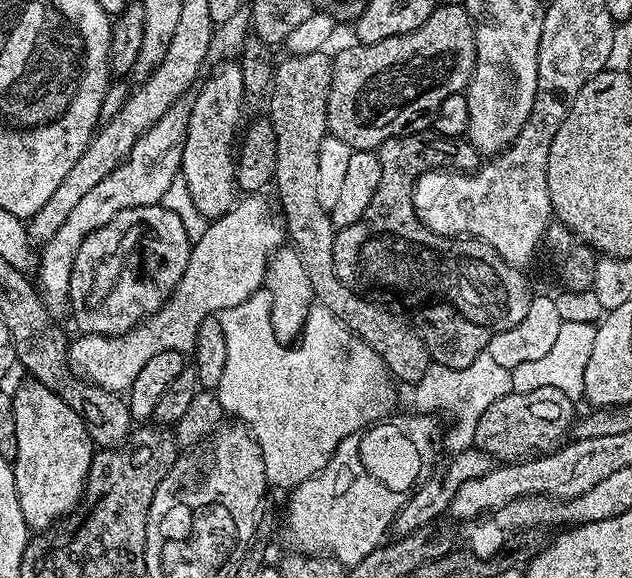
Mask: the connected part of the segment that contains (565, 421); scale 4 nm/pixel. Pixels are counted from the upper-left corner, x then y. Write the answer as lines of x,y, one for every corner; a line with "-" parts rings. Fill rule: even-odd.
546,387
529,393
517,393
490,400
483,412
478,412
474,446
495,461
522,461
536,453
554,451
568,438
577,419
576,404
561,389

